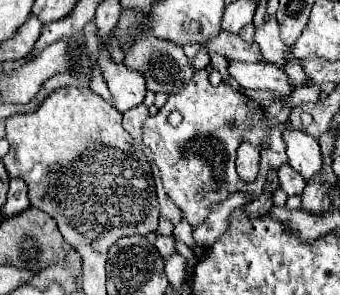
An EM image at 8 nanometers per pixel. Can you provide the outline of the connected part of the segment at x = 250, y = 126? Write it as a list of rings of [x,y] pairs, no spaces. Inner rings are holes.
[[[200,69],[194,71],[190,83],[180,93],[170,95],[166,105],[144,121],[142,141],[152,151],[154,161],[158,161],[166,195],[180,207],[182,219],[192,227],[198,227],[208,219],[212,205],[226,201],[232,193],[242,191],[252,195],[252,201],[264,193],[270,171],[278,171],[286,163],[286,129],[288,123],[272,125],[256,101],[234,91],[230,85],[220,83],[218,87],[212,87],[206,69]],[[172,111],[182,113],[182,123],[178,127],[172,127],[166,121]],[[242,141],[260,147],[262,161],[254,183],[244,183],[236,173],[236,149]]]

